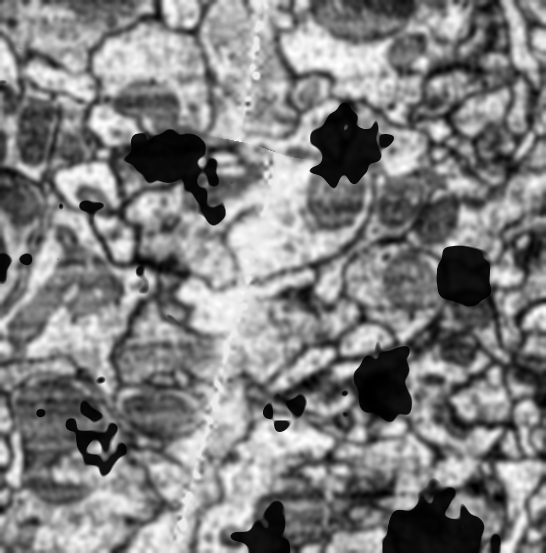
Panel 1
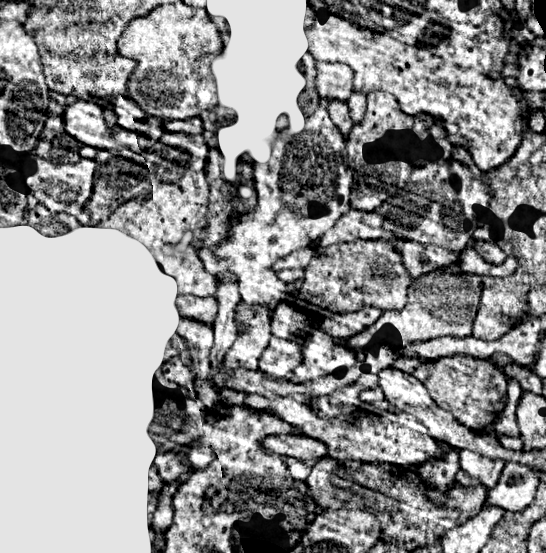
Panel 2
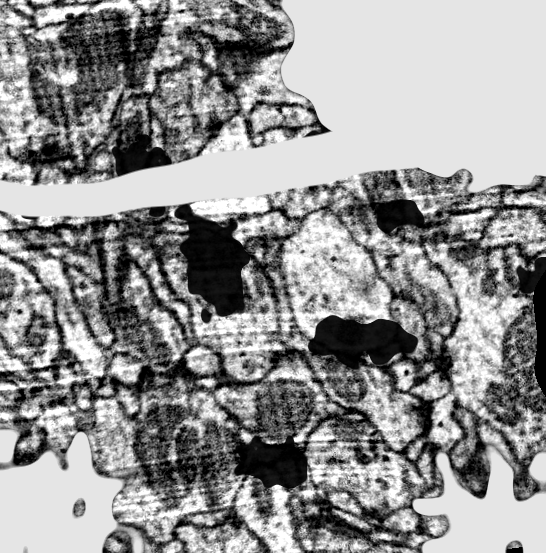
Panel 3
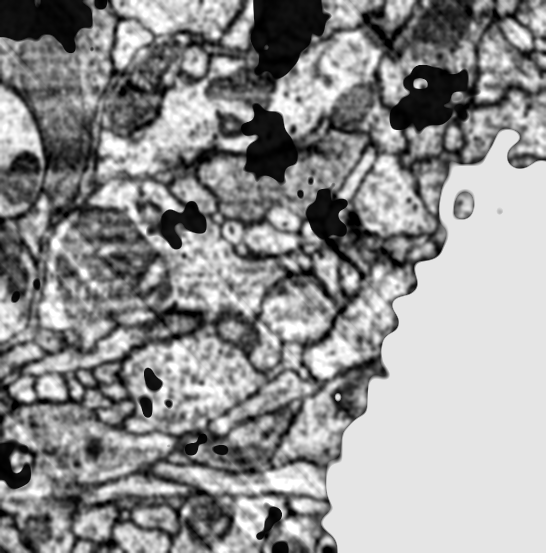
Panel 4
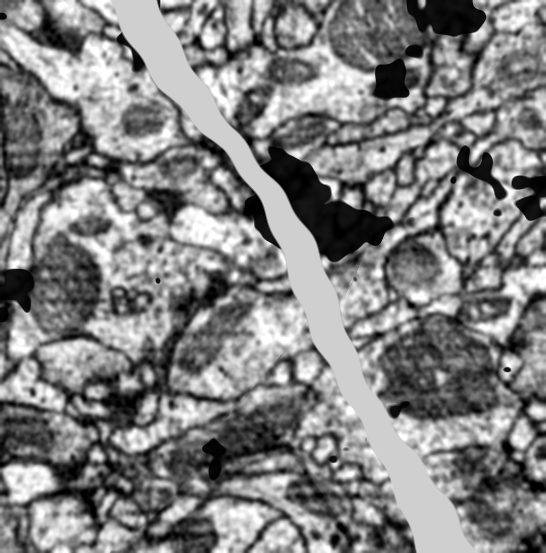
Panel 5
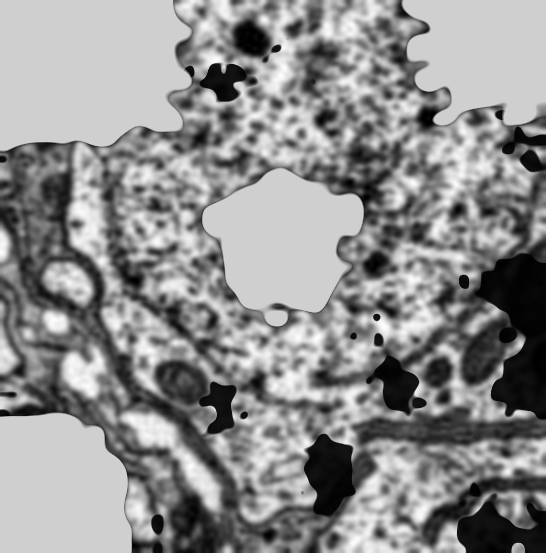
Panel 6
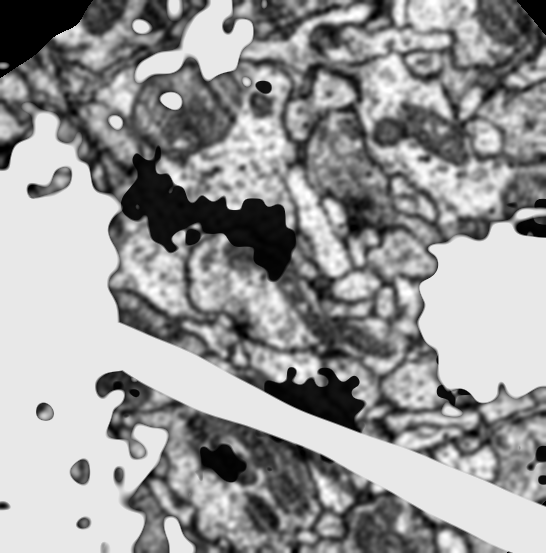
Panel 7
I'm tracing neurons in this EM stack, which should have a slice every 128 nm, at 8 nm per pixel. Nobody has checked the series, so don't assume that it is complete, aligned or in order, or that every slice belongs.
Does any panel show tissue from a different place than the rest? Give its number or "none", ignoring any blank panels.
6

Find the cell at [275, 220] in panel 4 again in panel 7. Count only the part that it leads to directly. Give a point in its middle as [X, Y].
[337, 212]

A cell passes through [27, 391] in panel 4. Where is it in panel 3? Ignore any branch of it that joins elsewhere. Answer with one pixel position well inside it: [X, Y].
[58, 13]

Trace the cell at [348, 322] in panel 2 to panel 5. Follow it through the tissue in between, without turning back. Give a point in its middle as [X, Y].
[307, 365]

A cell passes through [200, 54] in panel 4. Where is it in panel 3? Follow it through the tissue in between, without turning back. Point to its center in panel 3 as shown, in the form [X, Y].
[541, 200]

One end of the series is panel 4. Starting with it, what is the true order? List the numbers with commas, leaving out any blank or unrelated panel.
4, 7, 5, 3, 1, 2

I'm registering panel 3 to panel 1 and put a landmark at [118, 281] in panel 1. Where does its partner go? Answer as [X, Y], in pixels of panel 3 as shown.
[250, 80]

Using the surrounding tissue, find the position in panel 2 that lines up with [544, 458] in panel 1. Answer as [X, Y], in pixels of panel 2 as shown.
[517, 446]

